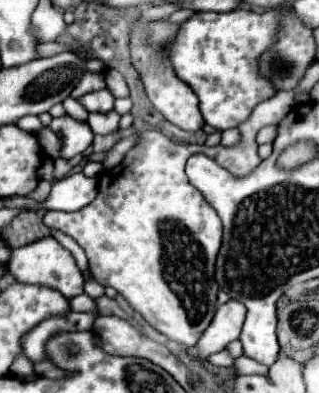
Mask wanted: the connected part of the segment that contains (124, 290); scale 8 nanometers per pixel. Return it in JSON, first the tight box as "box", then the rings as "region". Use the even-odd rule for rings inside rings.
{"box":[45,92,295,348],"region":[[[277,92],[277,96],[261,102],[241,124],[241,140],[235,146],[197,146],[197,144],[177,144],[169,140],[159,130],[145,130],[137,134],[137,144],[125,154],[121,162],[121,172],[117,176],[101,174],[101,180],[105,184],[99,184],[97,198],[77,210],[77,212],[59,212],[59,210],[47,210],[45,212],[45,226],[57,228],[65,234],[69,234],[87,254],[89,268],[93,272],[93,278],[101,286],[113,286],[129,304],[133,310],[137,310],[155,330],[165,334],[167,338],[193,348],[203,334],[203,330],[211,324],[215,314],[215,302],[219,286],[213,278],[215,272],[215,256],[221,246],[221,220],[217,212],[207,204],[207,200],[199,194],[197,188],[193,188],[185,176],[185,162],[191,154],[205,154],[223,168],[227,168],[233,176],[245,176],[253,168],[259,166],[261,158],[257,154],[257,142],[255,134],[259,128],[267,124],[277,124],[291,108],[295,106],[295,92]]]}

